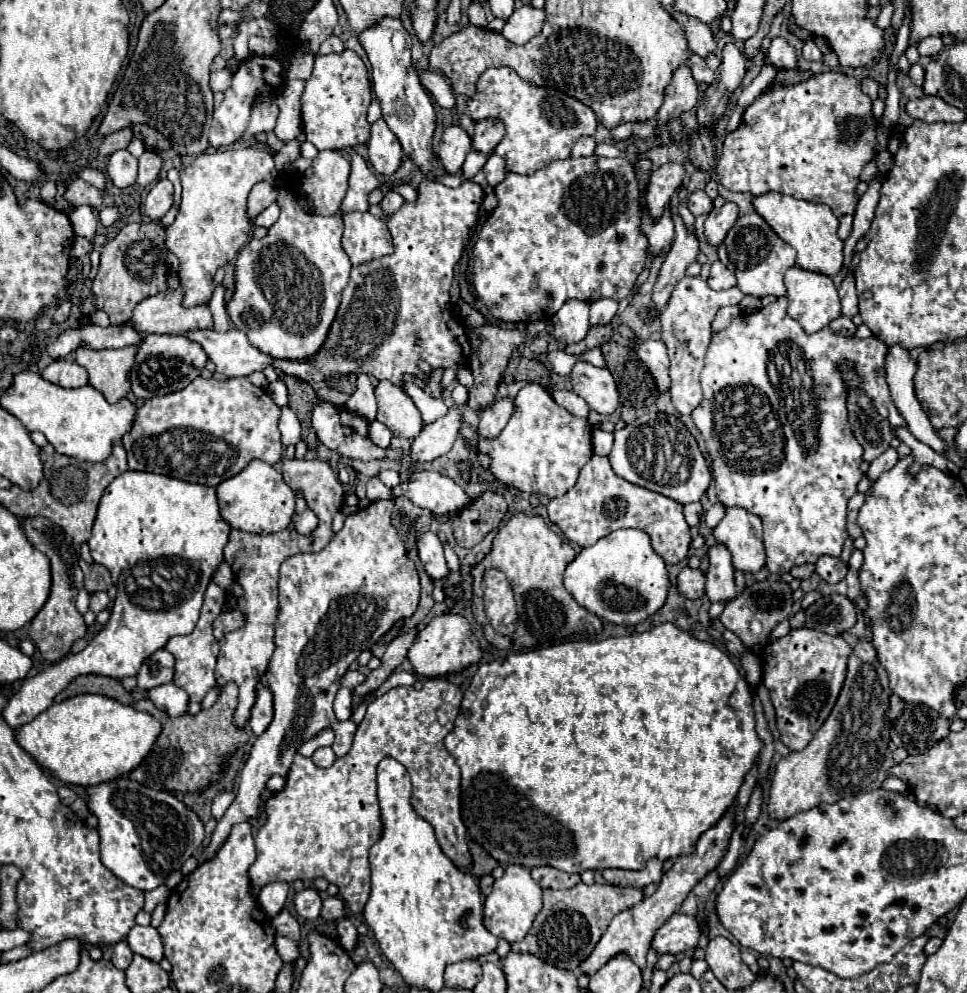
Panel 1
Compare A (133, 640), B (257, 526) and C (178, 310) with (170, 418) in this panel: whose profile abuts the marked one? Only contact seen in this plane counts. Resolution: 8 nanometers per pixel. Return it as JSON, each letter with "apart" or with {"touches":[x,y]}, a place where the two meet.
{"A":{"touches":[172,477]},"B":{"touches":[243,468]},"C":"apart"}

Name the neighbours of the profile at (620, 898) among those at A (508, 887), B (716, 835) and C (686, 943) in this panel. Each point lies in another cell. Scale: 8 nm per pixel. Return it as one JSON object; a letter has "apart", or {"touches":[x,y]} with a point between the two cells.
{"A":{"touches":[533,920]},"B":{"touches":[605,932]},"C":"apart"}

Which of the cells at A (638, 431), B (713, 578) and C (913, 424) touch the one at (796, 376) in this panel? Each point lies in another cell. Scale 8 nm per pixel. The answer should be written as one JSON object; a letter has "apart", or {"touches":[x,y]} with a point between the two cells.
{"A":{"touches":[709,463]},"B":"apart","C":{"touches":[889,391]}}

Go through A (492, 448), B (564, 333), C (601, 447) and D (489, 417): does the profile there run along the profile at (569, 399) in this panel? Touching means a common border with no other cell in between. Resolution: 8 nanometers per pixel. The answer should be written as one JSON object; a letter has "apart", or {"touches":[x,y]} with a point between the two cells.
{"A":{"touches":[563,406]},"B":"apart","C":"apart","D":"apart"}

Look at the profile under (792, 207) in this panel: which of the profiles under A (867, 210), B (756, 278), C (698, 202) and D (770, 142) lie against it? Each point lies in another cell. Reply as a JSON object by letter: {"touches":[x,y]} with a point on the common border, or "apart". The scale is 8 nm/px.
{"A":{"touches":[843,253]},"B":{"touches":[777,235]},"C":"apart","D":{"touches":[801,199]}}

